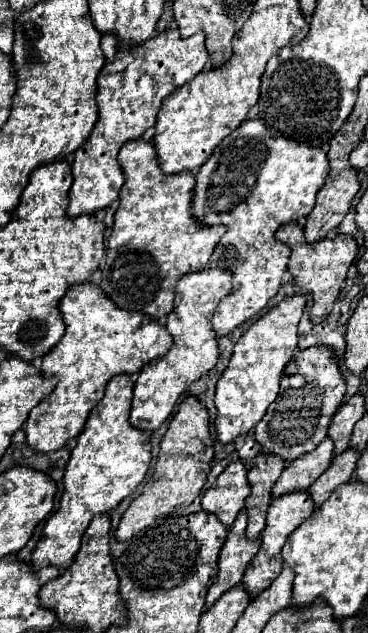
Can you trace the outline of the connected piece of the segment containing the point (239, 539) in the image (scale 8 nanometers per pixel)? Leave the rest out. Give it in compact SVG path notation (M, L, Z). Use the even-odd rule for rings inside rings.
M242 510L230 528L226 544L222 546L218 558L218 578L208 590L206 608L210 608L228 588L232 588L242 580L248 562L254 558L254 554L260 548L260 538L256 540L246 538L246 522L248 522L248 514Z

